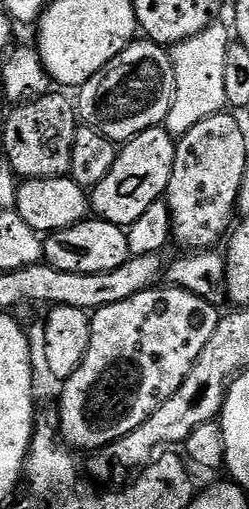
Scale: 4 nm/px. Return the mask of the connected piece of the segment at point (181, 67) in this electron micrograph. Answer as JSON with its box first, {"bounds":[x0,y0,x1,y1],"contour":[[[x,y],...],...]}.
{"bounds":[164,25,232,137],"contour":[[[215,25],[188,41],[173,44],[170,59],[176,73],[176,97],[164,126],[175,137],[186,135],[198,122],[212,117],[227,106],[224,93],[224,57],[231,45],[232,35],[227,28],[226,31],[221,25]]]}

